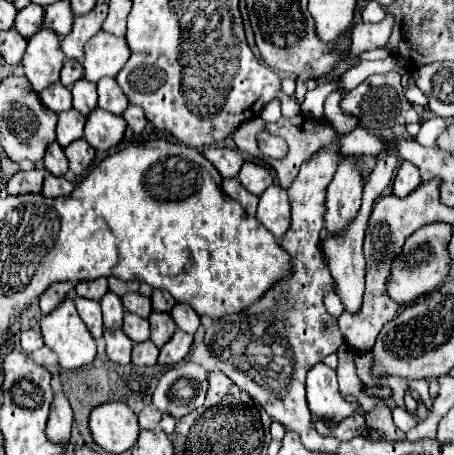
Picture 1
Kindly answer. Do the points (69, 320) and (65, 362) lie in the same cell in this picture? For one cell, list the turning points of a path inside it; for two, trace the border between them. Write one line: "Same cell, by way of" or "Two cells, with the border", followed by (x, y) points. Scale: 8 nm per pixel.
Same cell, by way of (70, 340)

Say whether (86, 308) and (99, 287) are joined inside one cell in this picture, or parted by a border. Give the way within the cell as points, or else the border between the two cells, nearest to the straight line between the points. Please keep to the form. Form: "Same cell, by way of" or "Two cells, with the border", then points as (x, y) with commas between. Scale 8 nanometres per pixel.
Two cells, with the border (74, 295), (78, 295), (80, 298), (87, 298), (88, 300), (99, 301)

